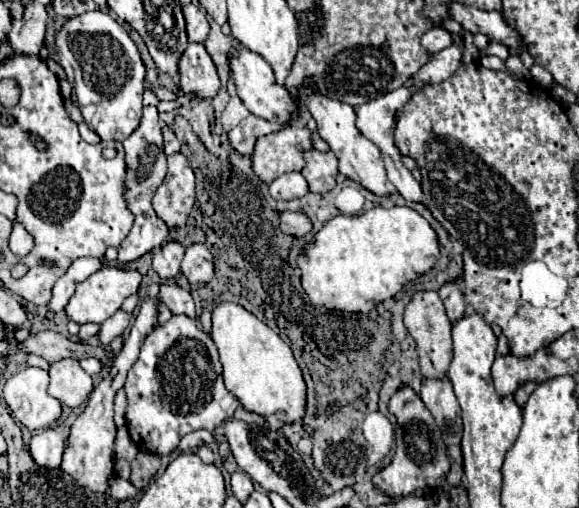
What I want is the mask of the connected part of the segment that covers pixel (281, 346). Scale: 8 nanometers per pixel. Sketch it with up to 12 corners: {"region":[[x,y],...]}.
{"region":[[236,303],[212,311],[226,389],[246,411],[298,423],[292,349]]}

